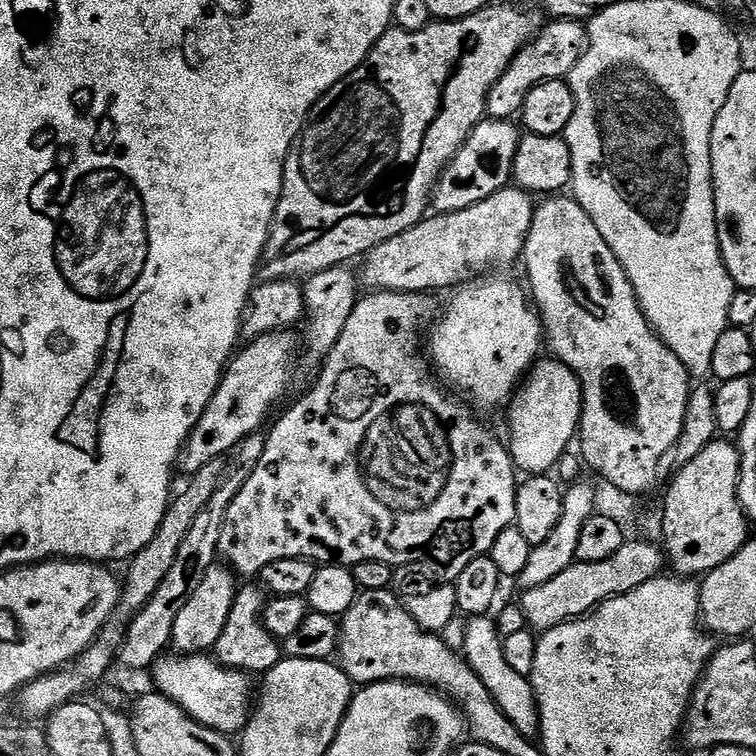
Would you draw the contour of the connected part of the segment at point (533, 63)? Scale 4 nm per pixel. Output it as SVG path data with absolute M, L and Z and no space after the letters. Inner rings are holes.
M553 19L552 24L545 23L536 33L535 40L523 48L510 62L510 66L494 82L494 86L488 95L487 115L493 120L512 120L519 117L522 110L522 102L526 102L526 94L536 84L547 80L562 80L567 78L574 66L578 66L578 58L588 48L588 29L579 20Z

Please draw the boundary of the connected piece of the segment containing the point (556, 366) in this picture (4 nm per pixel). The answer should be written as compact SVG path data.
M541 359L533 364L524 383L513 395L508 414L512 437L507 437L506 447L512 454L513 464L528 476L551 473L551 468L577 439L580 416L583 414L583 386L574 370L561 360Z

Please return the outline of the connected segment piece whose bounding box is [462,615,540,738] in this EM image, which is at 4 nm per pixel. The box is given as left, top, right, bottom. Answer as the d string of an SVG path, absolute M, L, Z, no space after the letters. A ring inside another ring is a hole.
M491 615L474 616L467 623L464 628L464 648L462 647L464 660L470 666L470 670L478 674L478 682L482 682L486 690L490 690L494 702L500 707L502 714L510 718L512 725L524 736L535 737L540 726L540 711L536 705L536 695L532 689L531 679L517 674L506 663L504 637L496 629L496 621Z

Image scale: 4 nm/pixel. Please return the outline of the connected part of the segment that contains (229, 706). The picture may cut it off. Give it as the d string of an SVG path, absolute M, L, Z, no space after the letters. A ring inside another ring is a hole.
M168 654L156 661L150 675L155 691L172 700L190 718L202 722L219 732L229 734L243 733L248 725L250 709L254 704L254 688L247 675L235 672L232 668L223 668L211 655L182 656Z

